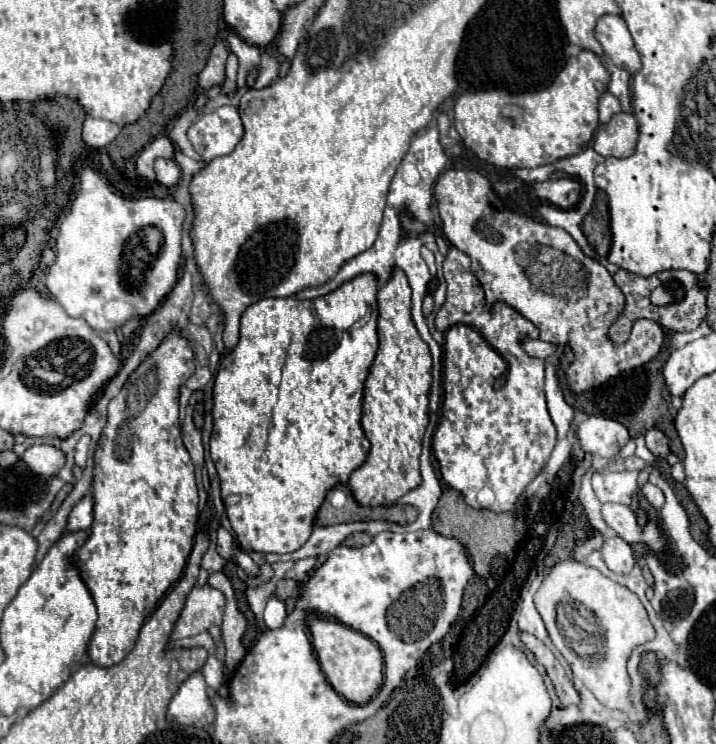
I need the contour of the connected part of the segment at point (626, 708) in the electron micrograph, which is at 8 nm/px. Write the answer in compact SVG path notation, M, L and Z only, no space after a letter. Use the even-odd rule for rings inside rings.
M568 559L568 561L556 563L550 569L548 577L544 579L544 583L540 585L540 589L534 595L534 603L546 625L546 631L548 631L554 647L568 661L574 677L580 679L584 683L584 687L590 689L604 707L626 713L634 725L644 725L650 719L650 711L642 701L640 703L632 701L632 679L628 675L626 665L628 665L632 651L638 645L652 641L656 637L656 631L648 619L644 605L636 597L636 593L632 593L628 587L622 587L616 581L604 577L598 569L578 563L574 559Z

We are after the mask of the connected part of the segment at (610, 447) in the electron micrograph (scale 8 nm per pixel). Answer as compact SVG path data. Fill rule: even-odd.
M592 415L578 425L578 439L584 451L596 453L600 457L614 457L626 445L630 433L616 419Z

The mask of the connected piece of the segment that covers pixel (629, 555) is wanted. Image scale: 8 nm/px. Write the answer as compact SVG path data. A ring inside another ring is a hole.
M620 537L608 539L604 543L602 557L604 557L604 563L608 565L608 569L618 573L618 575L630 573L634 569L634 565L636 565L636 557L634 557L632 547Z

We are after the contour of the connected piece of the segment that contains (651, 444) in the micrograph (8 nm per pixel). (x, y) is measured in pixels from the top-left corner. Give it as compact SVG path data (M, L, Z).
M650 429L646 433L646 447L656 455L656 459L666 459L670 455L670 449L668 449L668 439L662 431L658 429Z

